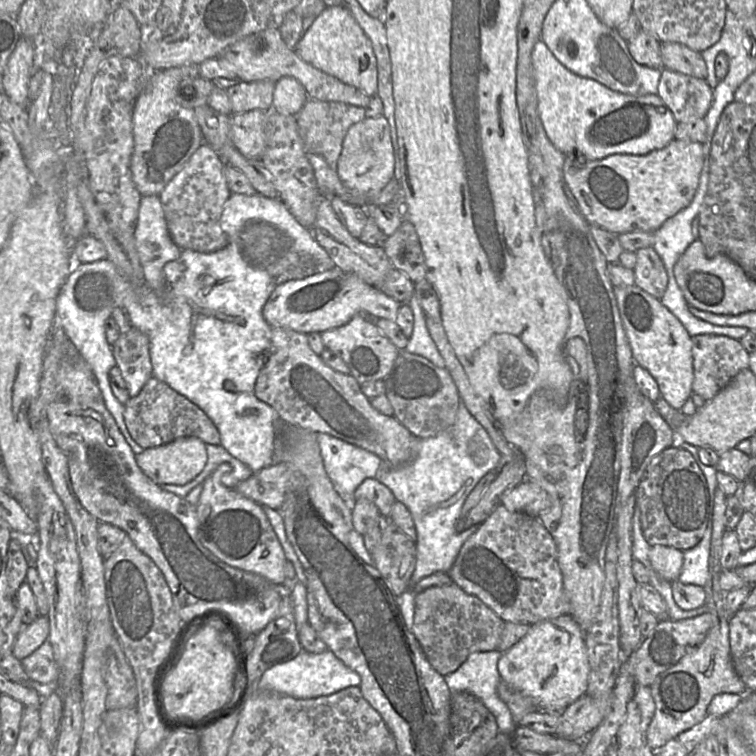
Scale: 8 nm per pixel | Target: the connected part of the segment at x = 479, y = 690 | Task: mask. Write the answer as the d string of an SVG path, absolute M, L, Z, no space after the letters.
M499 650L471 653L458 669L445 675L444 679L452 694L464 691L476 696L495 717L499 732L512 734L517 725L513 721L509 708L497 693L497 687L501 681L498 671L498 662L501 656L502 652Z

